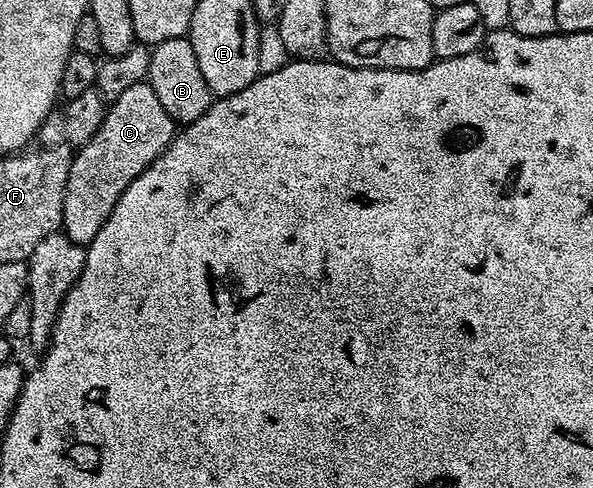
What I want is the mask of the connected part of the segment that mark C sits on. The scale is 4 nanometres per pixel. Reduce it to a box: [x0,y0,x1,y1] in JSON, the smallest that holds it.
[62,81,177,245]

